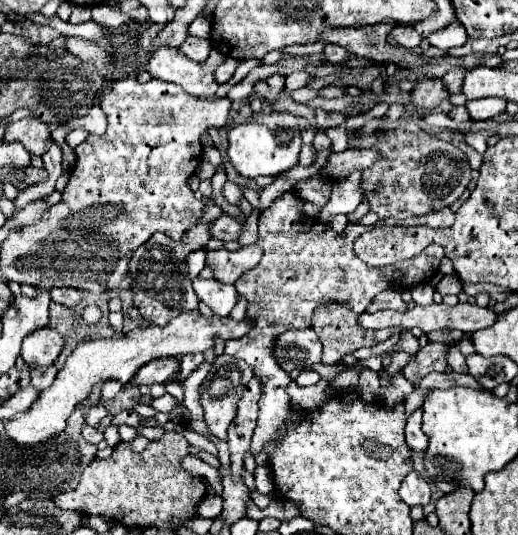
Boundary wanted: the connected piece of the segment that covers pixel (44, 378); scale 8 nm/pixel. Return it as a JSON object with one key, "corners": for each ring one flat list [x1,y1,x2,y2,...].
{"corners":[[50,366,50,368,34,368,30,370,30,384,38,390,38,392,44,392,56,378,56,366]]}

